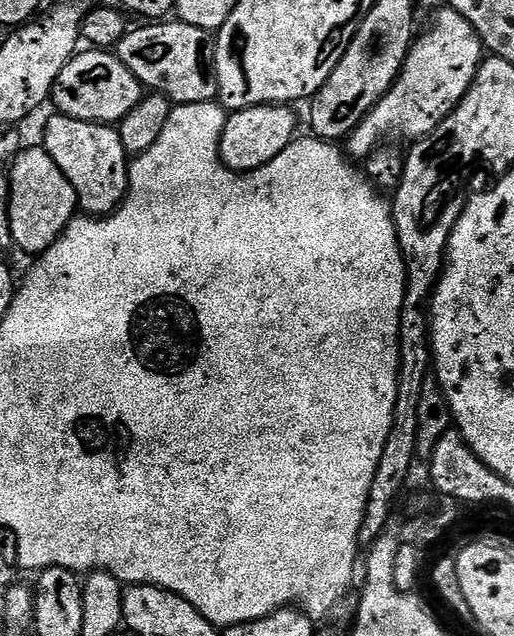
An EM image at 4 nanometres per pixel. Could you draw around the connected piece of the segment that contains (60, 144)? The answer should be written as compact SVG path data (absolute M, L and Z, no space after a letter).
M54 113L46 123L44 146L52 161L56 161L60 173L68 177L78 198L78 206L85 214L101 217L117 211L130 188L130 169L128 153L113 126Z

